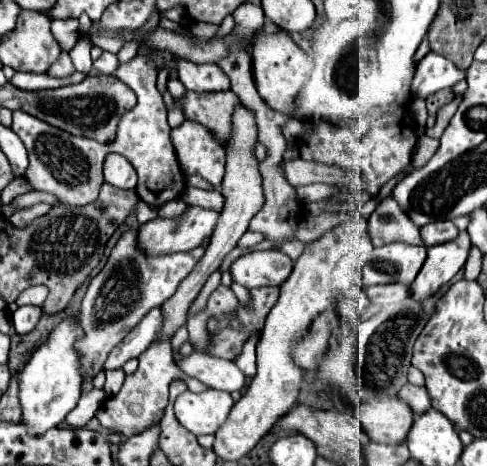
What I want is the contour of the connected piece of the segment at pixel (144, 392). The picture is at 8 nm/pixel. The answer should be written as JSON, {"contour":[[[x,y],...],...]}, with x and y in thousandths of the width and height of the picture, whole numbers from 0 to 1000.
{"contour":[[[351,725],[316,732],[302,745],[302,753],[294,753],[285,762],[285,788],[281,788],[281,796],[257,809],[257,822],[253,822],[253,830],[248,830],[248,839],[240,848],[216,852],[216,861],[199,878],[195,895],[203,899],[203,908],[216,921],[236,925],[236,929],[257,933],[257,938],[273,938],[273,933],[290,929],[294,921],[310,916],[314,908],[331,903],[335,878],[343,873],[343,835],[347,835],[347,822],[355,813],[380,818],[386,835],[400,843],[415,841],[427,833],[413,818],[376,805],[363,792],[363,783],[355,779]]]}

